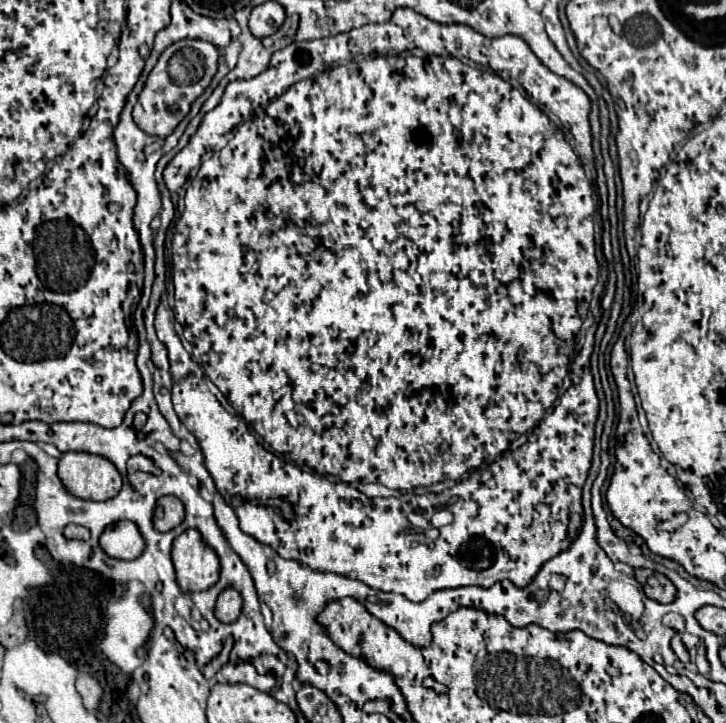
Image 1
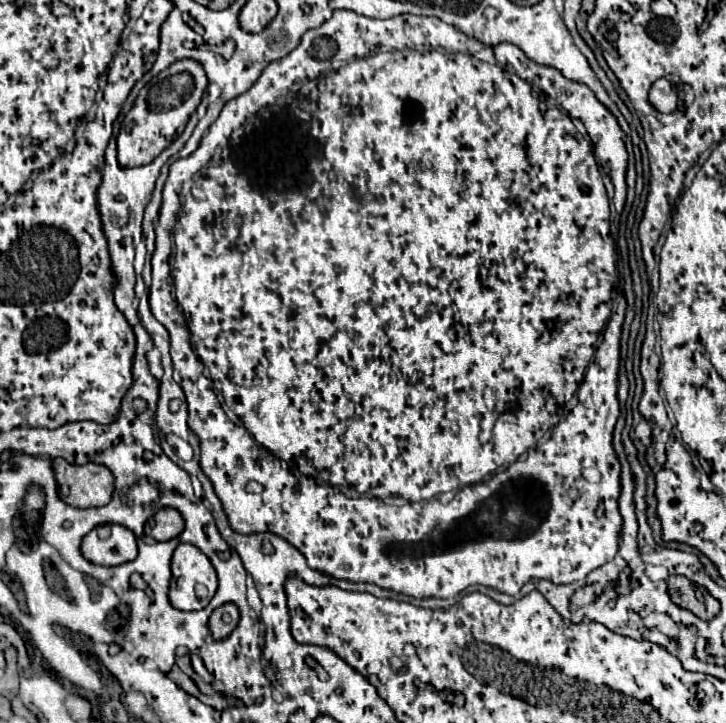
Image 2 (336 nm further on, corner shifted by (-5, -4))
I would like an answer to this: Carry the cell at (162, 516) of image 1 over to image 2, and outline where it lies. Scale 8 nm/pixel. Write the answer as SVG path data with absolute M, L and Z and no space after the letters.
M161 509L157 511L145 525L145 535L153 537L155 541L169 541L173 537L179 537L183 531L185 521L177 509Z

